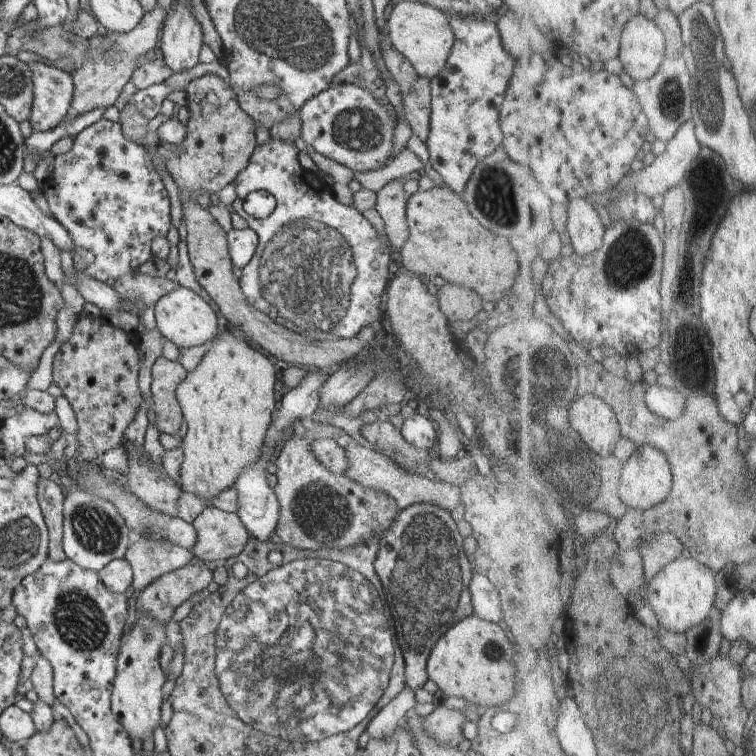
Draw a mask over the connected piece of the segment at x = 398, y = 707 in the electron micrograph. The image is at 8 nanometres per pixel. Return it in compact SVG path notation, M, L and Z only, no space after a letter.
M406 686L384 706L367 726L372 739L389 739L417 705L415 692Z

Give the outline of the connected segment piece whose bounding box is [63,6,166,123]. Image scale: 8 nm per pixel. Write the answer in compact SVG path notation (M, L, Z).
M156 6L144 13L142 20L130 32L110 31L106 36L98 34L88 40L89 56L82 68L70 74L73 78L73 97L63 122L68 123L94 108L108 108L121 102L123 90L130 89L132 74L138 68L137 58L144 56L149 50L158 50L165 14L165 10Z

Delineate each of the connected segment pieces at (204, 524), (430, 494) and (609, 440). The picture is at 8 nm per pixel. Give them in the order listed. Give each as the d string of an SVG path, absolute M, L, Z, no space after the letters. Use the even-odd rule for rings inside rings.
M206 507L193 522L197 541L192 553L204 562L238 556L251 538L237 513Z
M349 444L346 447L347 457L349 460L348 470L344 473L353 481L358 481L362 486L374 489L375 491L383 491L396 500L397 505L403 510L414 503L430 503L436 505L449 513L454 510L450 508L450 500L458 506L462 504L460 494L452 488L452 496L450 496L450 483L441 480L427 479L425 474L418 474L414 471L405 469L386 454L366 448L361 444Z
M598 395L580 396L571 406L573 424L596 452L609 457L622 440L623 424L614 405Z

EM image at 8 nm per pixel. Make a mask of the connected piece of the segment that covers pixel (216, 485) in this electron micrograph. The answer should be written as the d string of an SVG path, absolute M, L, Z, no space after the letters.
M225 331L220 338L216 336L212 340L210 350L198 366L178 385L175 393L182 409L183 420L188 424L186 437L183 438L184 453L178 483L183 491L207 501L212 500L223 490L234 487L238 475L259 459L265 436L276 413L274 384L277 371L274 366L275 363L251 348L246 340Z

